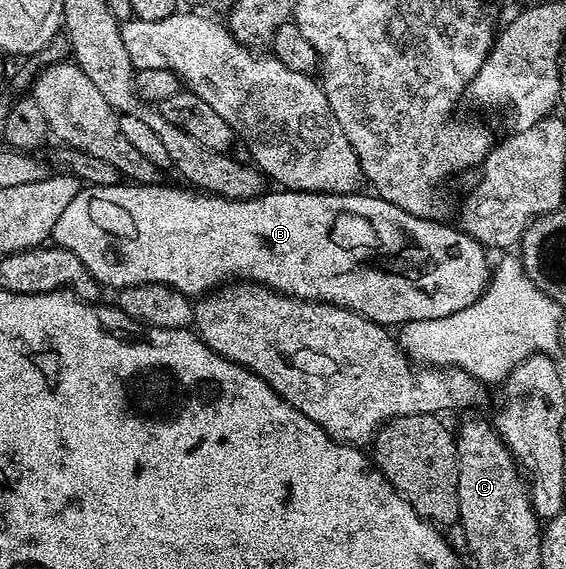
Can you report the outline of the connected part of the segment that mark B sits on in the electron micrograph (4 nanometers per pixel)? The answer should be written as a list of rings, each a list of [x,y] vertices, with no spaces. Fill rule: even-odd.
[[[162,182],[140,183],[138,185],[120,185],[118,187],[84,186],[69,201],[65,213],[57,217],[57,225],[53,232],[56,244],[69,249],[93,273],[93,277],[104,288],[136,287],[146,283],[164,283],[166,287],[177,289],[182,295],[188,297],[202,297],[226,284],[239,281],[249,283],[262,283],[264,287],[272,287],[282,295],[294,295],[297,299],[316,299],[319,303],[332,303],[338,307],[349,309],[358,315],[364,315],[375,323],[384,325],[402,325],[413,321],[425,321],[433,317],[449,317],[477,301],[483,296],[489,284],[489,263],[482,243],[478,243],[472,235],[466,235],[458,226],[446,227],[443,221],[413,217],[413,213],[405,213],[405,209],[397,209],[389,201],[380,199],[374,193],[359,195],[330,195],[329,193],[313,193],[312,191],[289,191],[286,189],[271,189],[256,199],[222,199],[219,195],[200,193],[186,186],[163,187]]]

